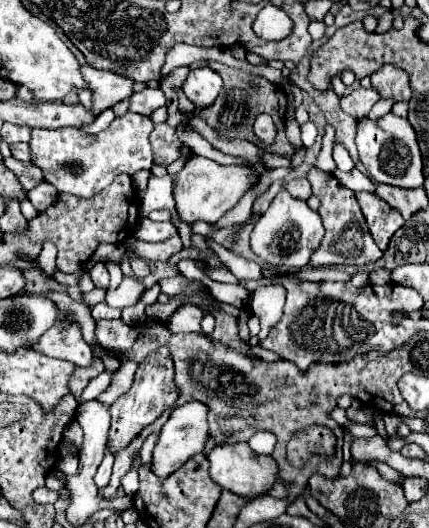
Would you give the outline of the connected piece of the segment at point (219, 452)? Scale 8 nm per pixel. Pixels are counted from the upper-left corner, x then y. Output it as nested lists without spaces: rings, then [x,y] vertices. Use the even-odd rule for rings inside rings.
[[[221,442],[217,444],[209,454],[207,454],[211,468],[209,474],[211,478],[225,490],[231,490],[239,496],[247,496],[247,498],[255,498],[255,496],[263,496],[275,482],[277,478],[277,464],[273,462],[271,456],[261,456],[255,454],[247,442]]]

